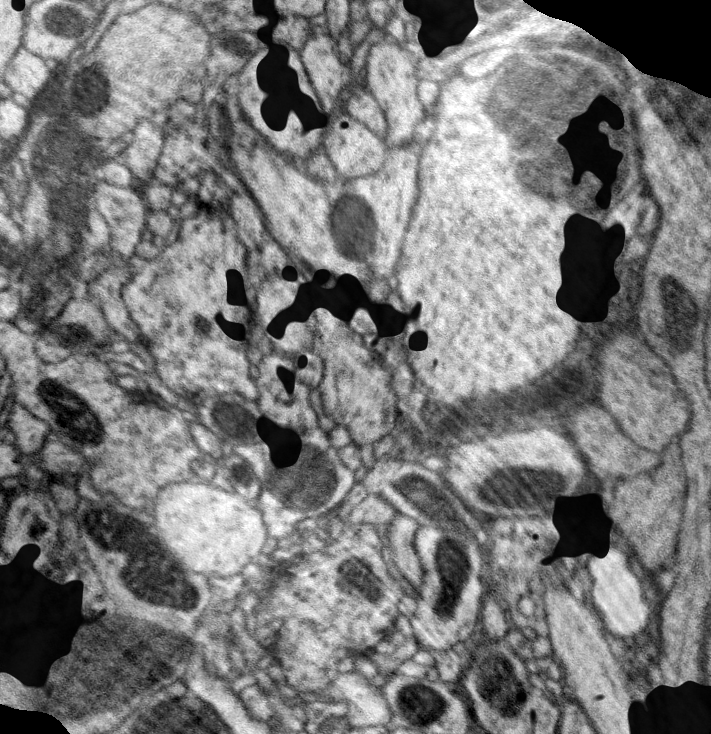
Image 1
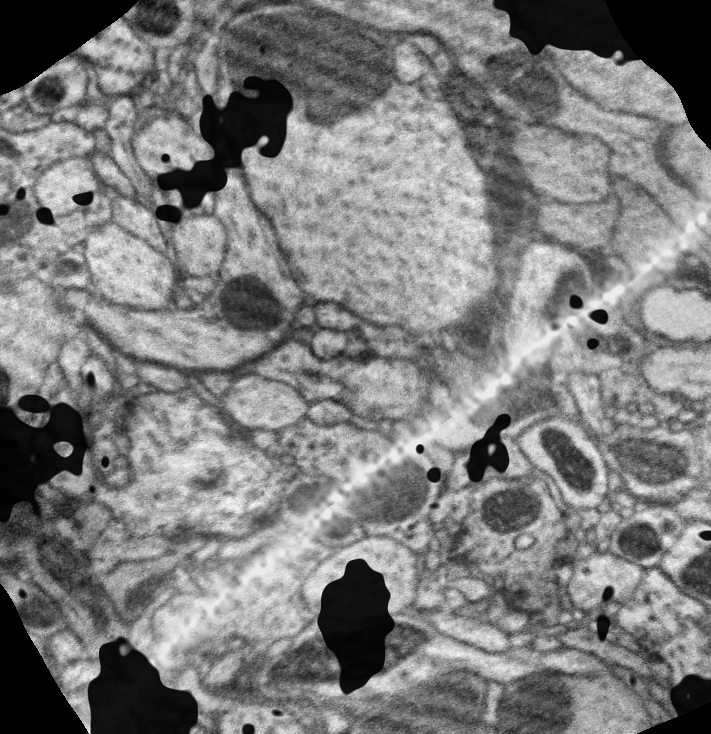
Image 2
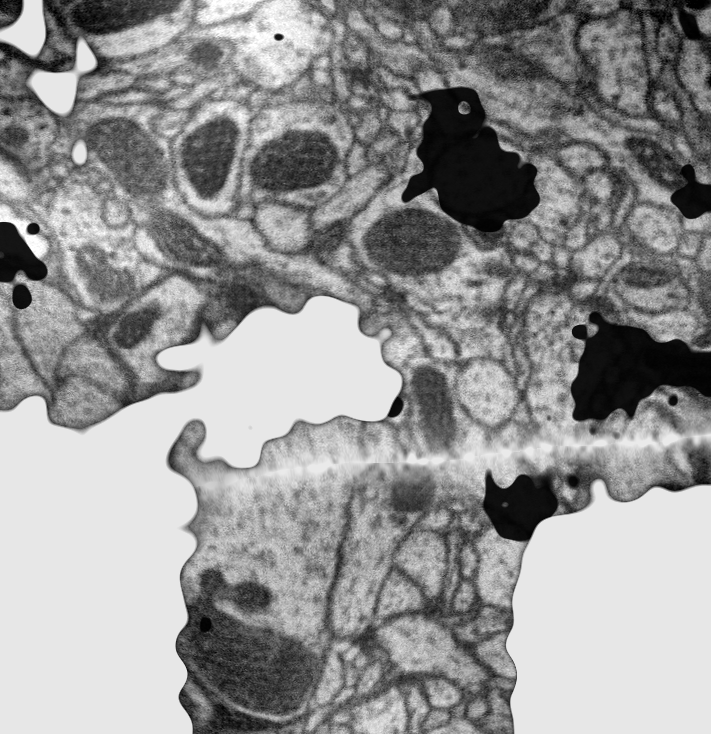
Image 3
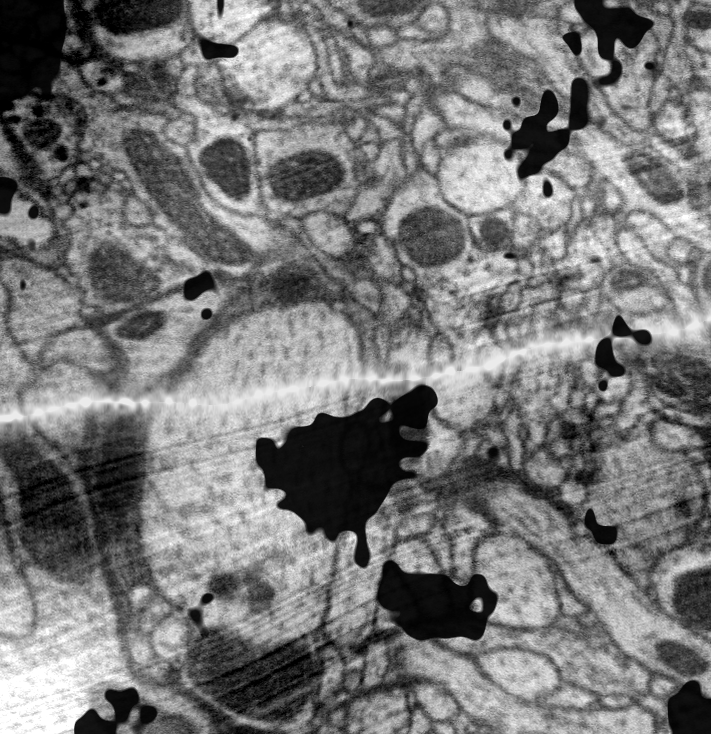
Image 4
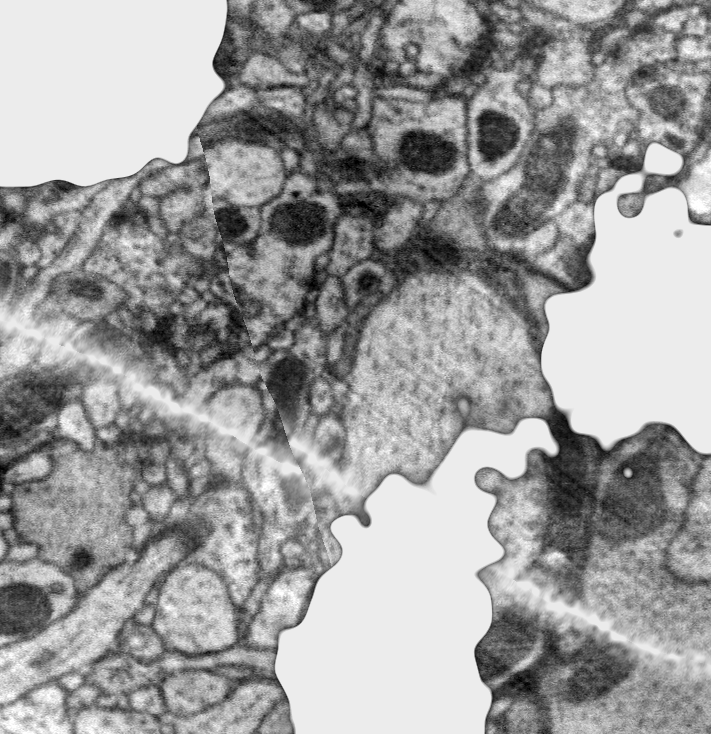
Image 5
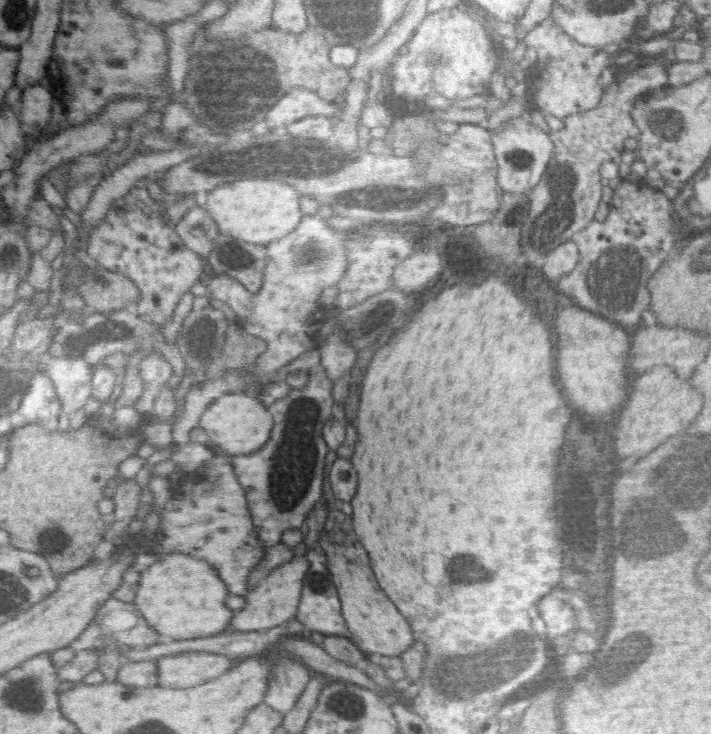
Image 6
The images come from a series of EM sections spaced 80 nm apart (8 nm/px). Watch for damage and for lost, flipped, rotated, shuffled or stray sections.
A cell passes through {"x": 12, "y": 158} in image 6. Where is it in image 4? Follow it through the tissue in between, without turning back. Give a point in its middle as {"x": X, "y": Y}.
{"x": 705, "y": 110}

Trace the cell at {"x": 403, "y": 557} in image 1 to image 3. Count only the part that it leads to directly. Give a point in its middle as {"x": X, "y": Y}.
{"x": 286, "y": 227}

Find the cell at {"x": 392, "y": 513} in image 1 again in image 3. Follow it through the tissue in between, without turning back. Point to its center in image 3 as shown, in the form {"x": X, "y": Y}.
{"x": 356, "y": 191}

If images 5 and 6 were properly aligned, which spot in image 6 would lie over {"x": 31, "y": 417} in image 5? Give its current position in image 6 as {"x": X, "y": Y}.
{"x": 0, "y": 407}

